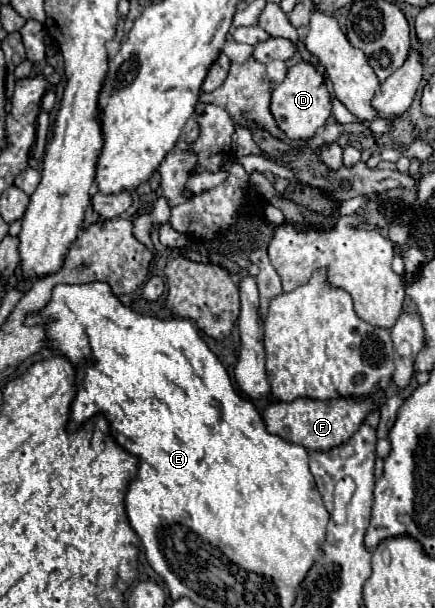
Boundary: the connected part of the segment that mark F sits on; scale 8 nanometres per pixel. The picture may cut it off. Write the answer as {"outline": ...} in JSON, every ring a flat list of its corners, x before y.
{"outline":[[381,391,371,399,331,399,331,401,313,401,313,399,295,399,291,403,271,403,263,411,263,421,269,433,283,437,285,441,303,445,307,451,329,451,345,443,365,421,365,417,377,407]]}

